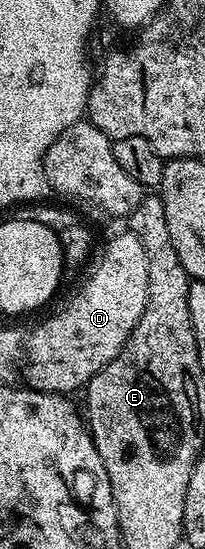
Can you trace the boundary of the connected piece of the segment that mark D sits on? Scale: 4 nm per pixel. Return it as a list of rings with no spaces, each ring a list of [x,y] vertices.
[[[124,233],[115,235],[107,243],[99,264],[91,271],[91,276],[83,283],[83,288],[68,301],[67,307],[60,309],[56,315],[48,317],[44,323],[39,323],[31,331],[31,336],[25,339],[25,361],[27,368],[23,375],[26,386],[33,391],[49,391],[52,393],[72,393],[86,388],[87,383],[109,361],[121,353],[128,337],[133,333],[141,313],[145,313],[147,294],[149,293],[149,261],[145,261],[145,245],[137,235]]]

